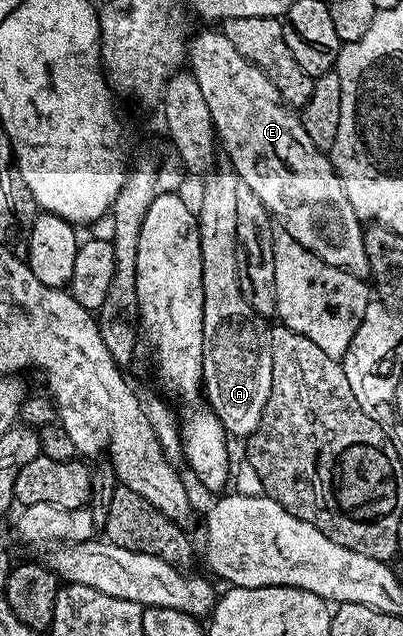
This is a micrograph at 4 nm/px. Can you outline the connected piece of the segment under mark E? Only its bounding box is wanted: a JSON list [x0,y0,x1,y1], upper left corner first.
[187,27,369,278]

